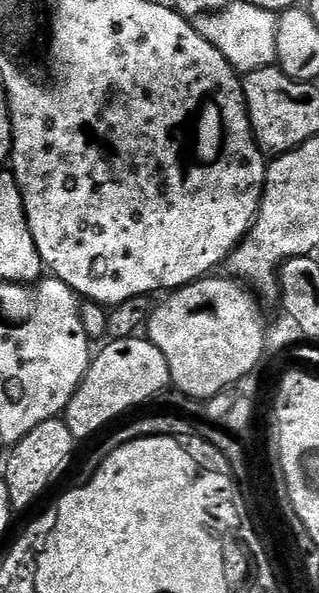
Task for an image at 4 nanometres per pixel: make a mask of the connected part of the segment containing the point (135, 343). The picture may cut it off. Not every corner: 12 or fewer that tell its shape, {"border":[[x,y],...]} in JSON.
{"border":[[147,337],[109,341],[64,409],[78,440],[169,389]]}

